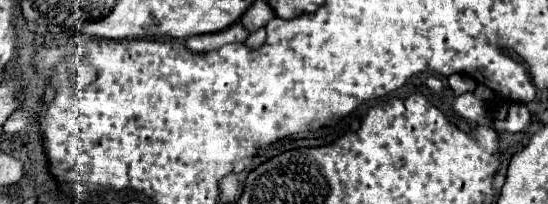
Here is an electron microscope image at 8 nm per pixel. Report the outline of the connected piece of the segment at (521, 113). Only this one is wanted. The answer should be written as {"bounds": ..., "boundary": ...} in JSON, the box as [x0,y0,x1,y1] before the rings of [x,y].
{"bounds":[493,102,531,132],"boundary":[[[515,102],[515,104],[509,106],[509,116],[507,116],[507,120],[505,120],[505,122],[493,120],[493,128],[499,130],[499,132],[501,132],[501,130],[507,130],[507,132],[521,132],[529,122],[531,122],[531,114],[529,114],[527,106]]]}

